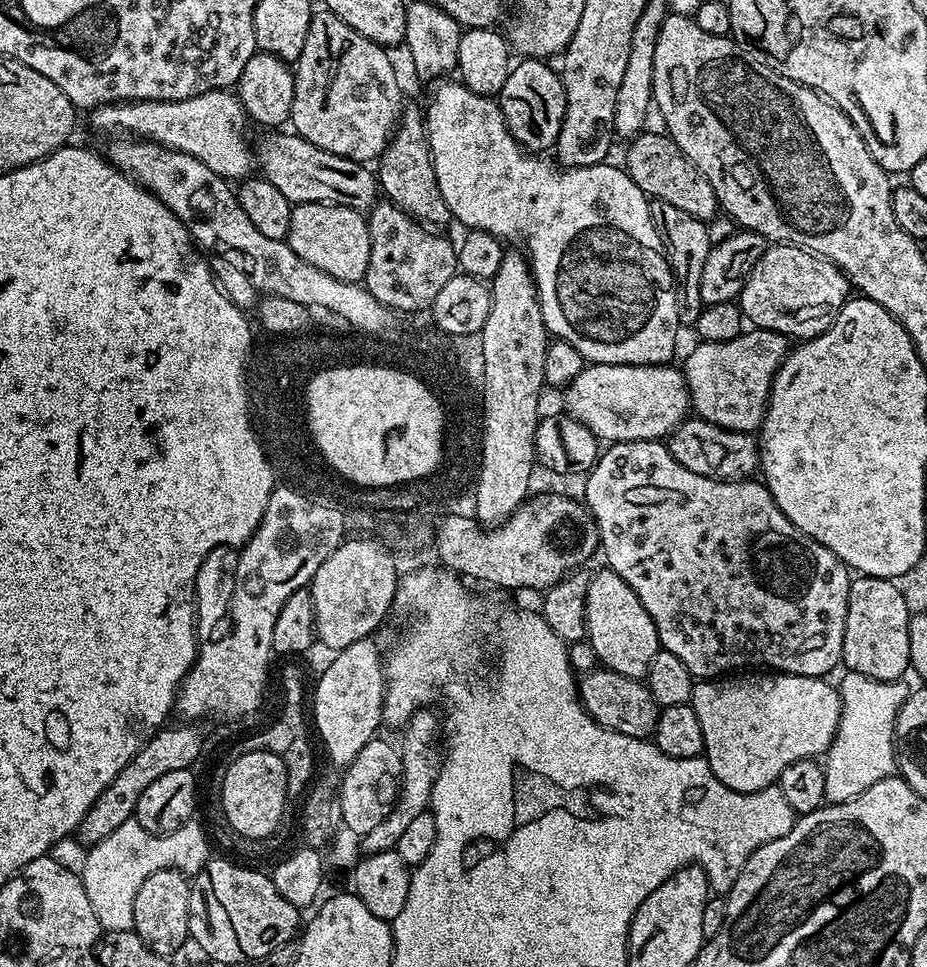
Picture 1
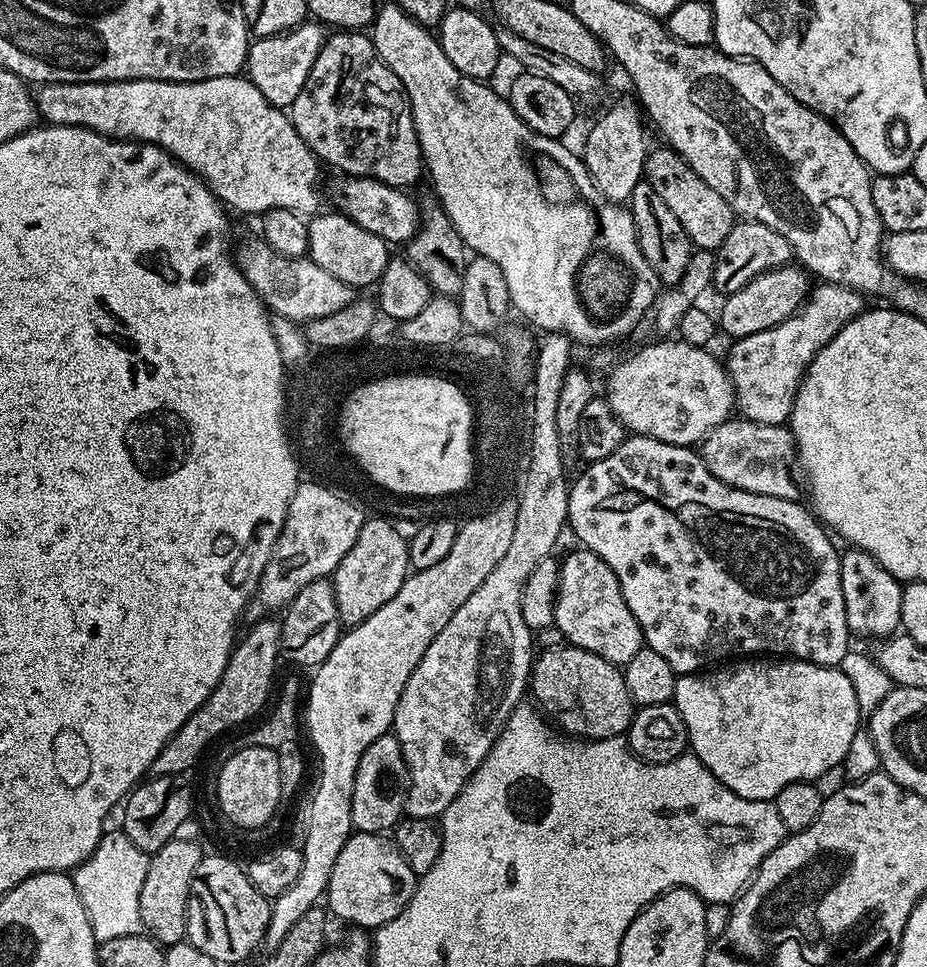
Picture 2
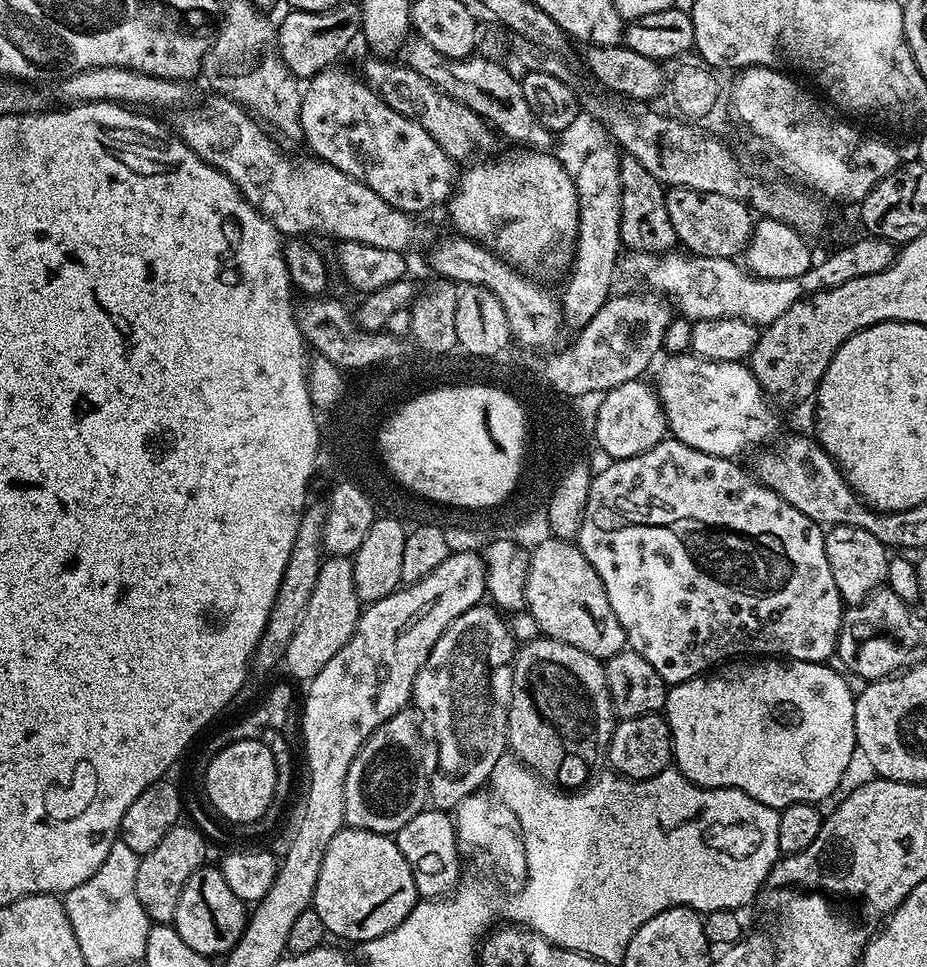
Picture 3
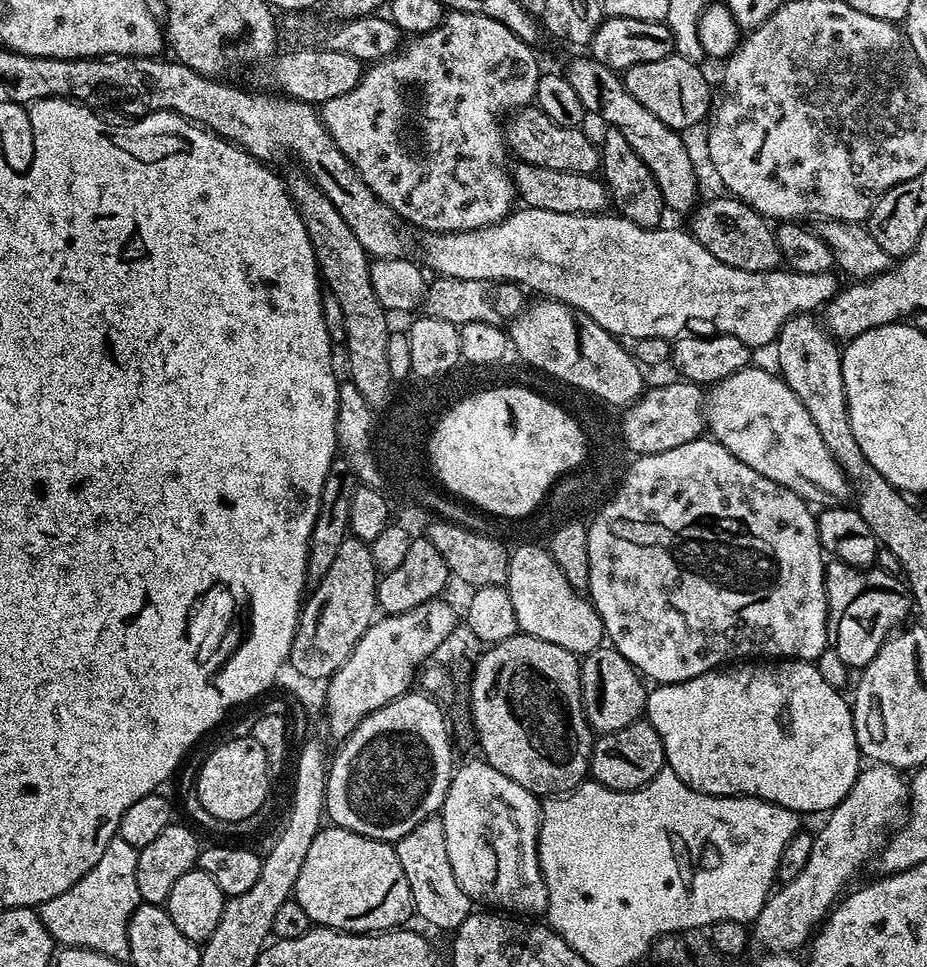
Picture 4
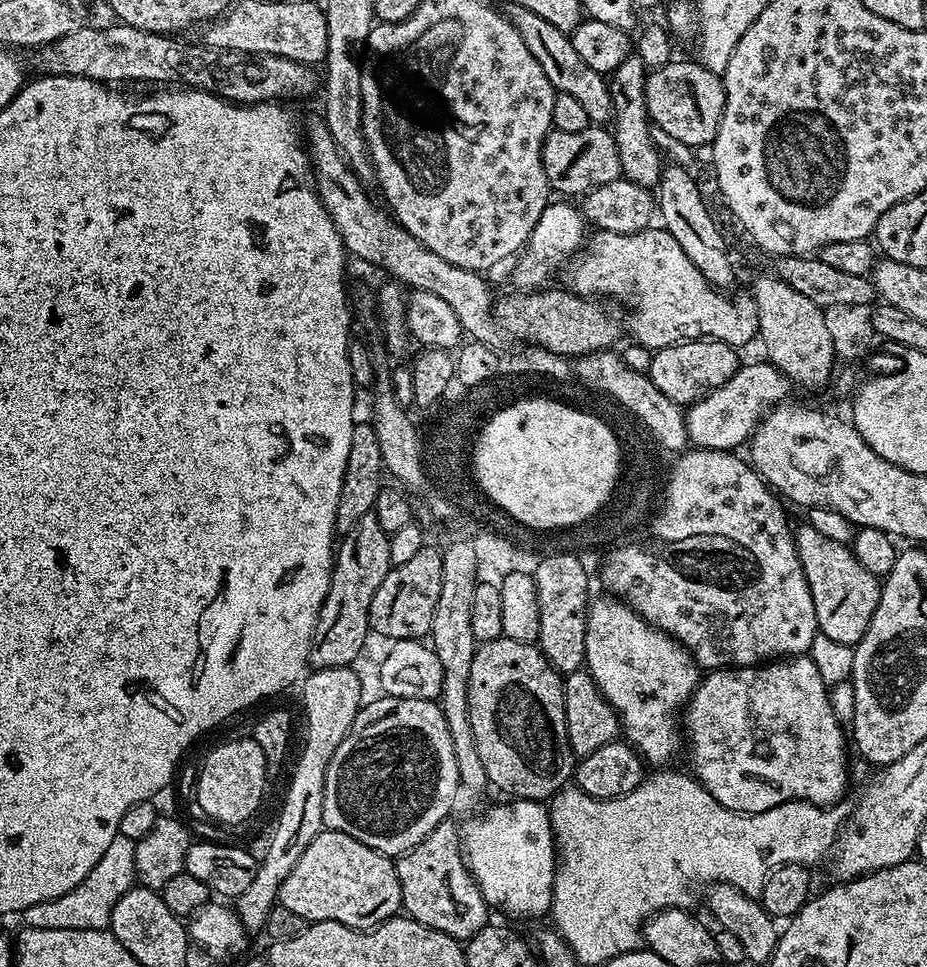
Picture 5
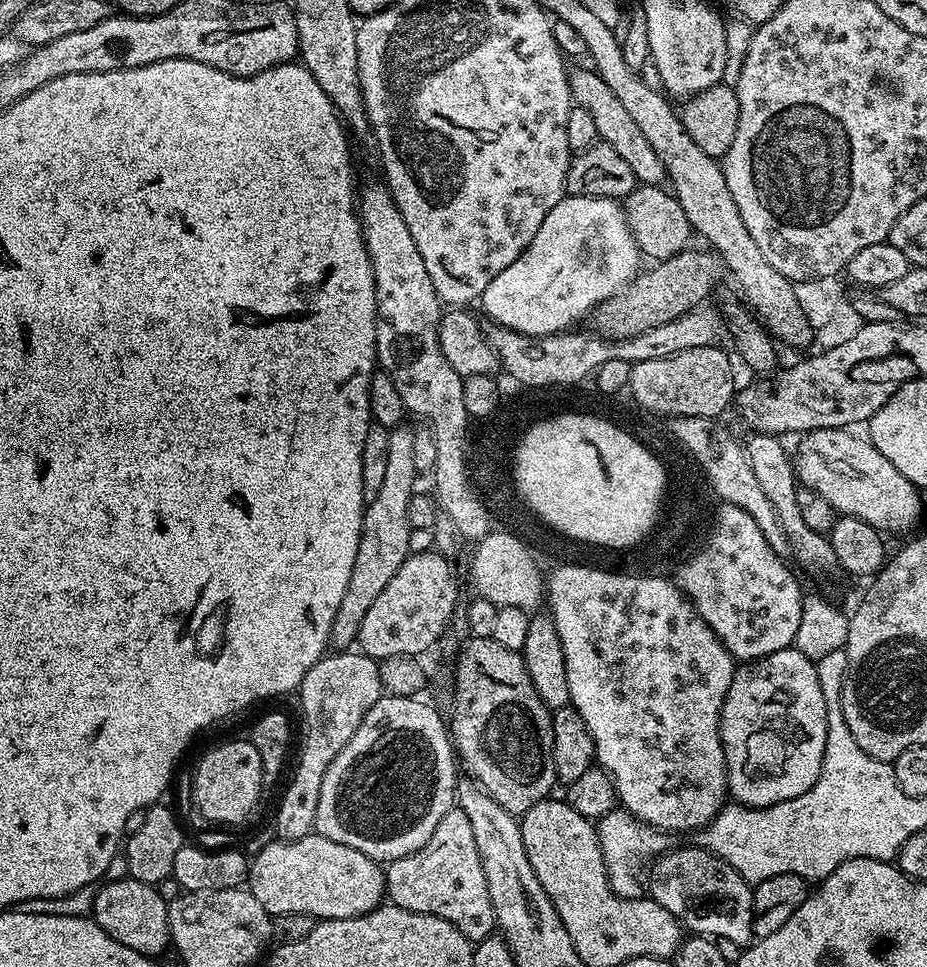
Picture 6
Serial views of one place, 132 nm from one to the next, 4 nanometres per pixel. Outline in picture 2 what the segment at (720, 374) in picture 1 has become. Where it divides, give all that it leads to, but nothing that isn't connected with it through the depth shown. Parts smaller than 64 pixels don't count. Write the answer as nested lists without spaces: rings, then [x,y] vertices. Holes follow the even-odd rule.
[[[817,283],[810,295],[790,318],[778,322],[776,328],[758,330],[758,334],[739,337],[728,352],[726,367],[732,380],[735,407],[746,420],[759,424],[789,423],[800,384],[810,362],[850,322],[865,311],[865,297],[841,284]]]

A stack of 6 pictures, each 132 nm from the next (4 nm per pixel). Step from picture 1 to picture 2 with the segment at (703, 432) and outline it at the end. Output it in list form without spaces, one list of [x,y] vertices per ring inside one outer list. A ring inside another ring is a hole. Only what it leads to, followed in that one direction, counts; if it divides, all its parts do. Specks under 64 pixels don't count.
[[[729,418],[714,430],[710,430],[698,451],[710,474],[714,474],[714,478],[726,482],[731,488],[741,488],[750,494],[762,494],[770,498],[797,499],[796,476],[792,473],[792,464],[794,468],[794,461],[797,459],[796,442],[792,439],[791,431],[783,424],[759,424],[753,420]]]

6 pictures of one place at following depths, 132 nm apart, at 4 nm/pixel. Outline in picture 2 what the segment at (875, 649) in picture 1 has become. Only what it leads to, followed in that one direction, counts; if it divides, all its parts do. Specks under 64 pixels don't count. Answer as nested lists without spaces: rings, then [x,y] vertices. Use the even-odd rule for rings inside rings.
[[[849,547],[840,558],[842,598],[846,606],[848,631],[856,636],[887,638],[900,628],[902,614],[902,584],[870,554],[860,548]]]

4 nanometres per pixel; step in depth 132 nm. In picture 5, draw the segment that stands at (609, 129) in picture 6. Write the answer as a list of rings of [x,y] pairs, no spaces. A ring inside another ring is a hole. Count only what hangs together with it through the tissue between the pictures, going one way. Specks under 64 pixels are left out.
[[[515,3],[511,5],[510,10],[513,26],[518,30],[518,34],[522,34],[526,48],[530,50],[530,54],[534,54],[534,58],[538,58],[538,66],[542,66],[546,78],[550,78],[557,92],[572,95],[585,108],[593,125],[607,125],[612,119],[612,98],[606,76],[582,62],[581,55],[574,50],[574,42],[569,33],[558,30],[558,26],[553,26],[546,22],[546,18],[534,14],[534,10],[526,10]]]

